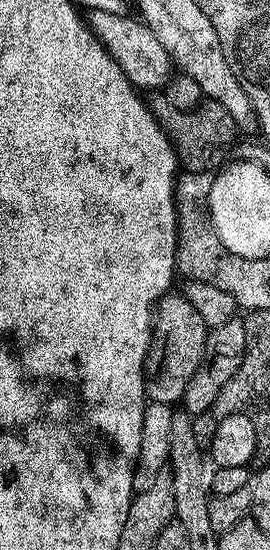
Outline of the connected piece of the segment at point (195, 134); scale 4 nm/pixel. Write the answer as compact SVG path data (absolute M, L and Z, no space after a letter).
M154 93L149 96L148 106L154 114L154 120L161 125L162 131L170 138L178 162L187 172L210 173L221 168L227 162L226 154L240 134L238 122L224 109L224 105L213 101L201 104L200 109L181 111L166 100L165 94Z

